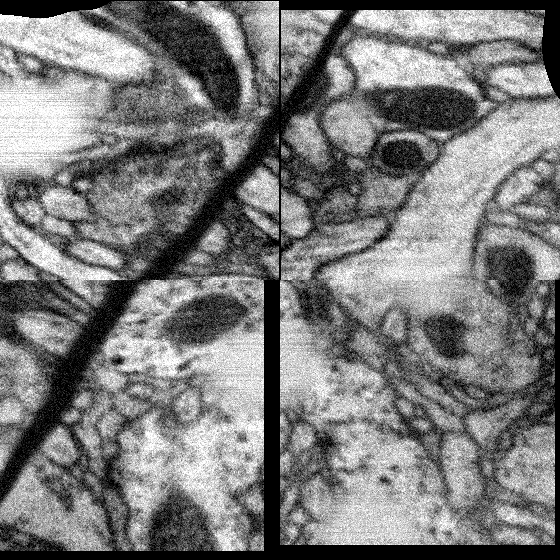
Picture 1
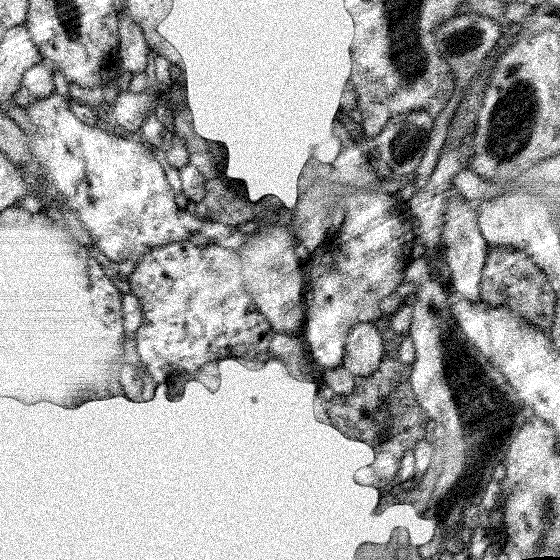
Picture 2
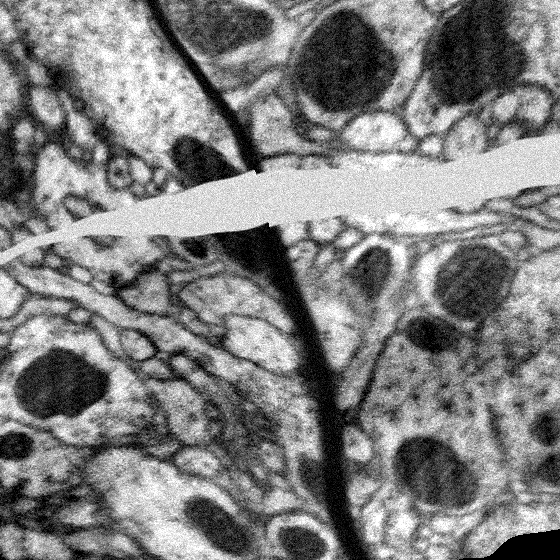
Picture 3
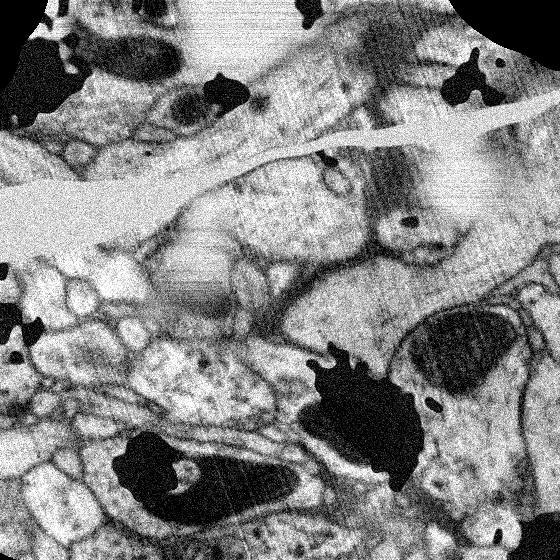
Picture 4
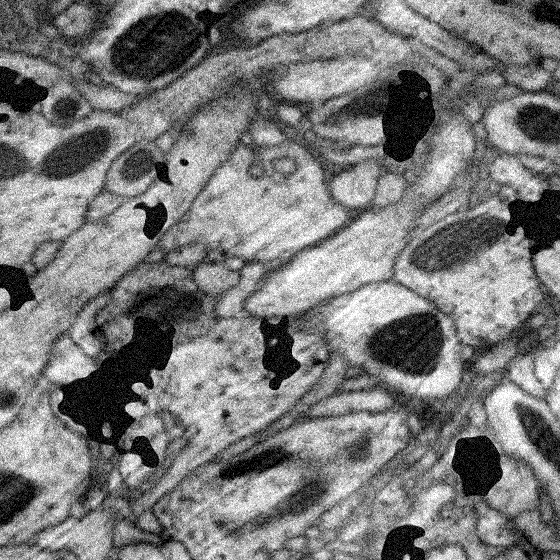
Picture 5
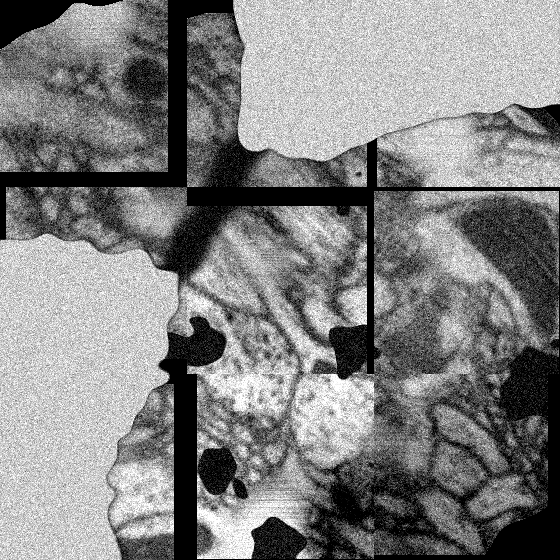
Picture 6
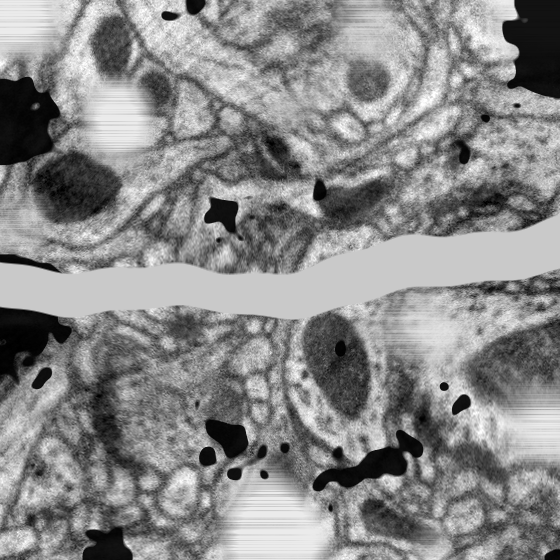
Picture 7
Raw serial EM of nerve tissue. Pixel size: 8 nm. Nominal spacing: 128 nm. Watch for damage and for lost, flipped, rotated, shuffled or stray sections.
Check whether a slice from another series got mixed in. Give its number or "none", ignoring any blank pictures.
3

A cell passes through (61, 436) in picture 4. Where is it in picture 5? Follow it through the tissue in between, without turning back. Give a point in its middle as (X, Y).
(93, 540)

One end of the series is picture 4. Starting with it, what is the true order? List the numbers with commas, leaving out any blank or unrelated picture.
4, 5, 2, 6, 1, 7

